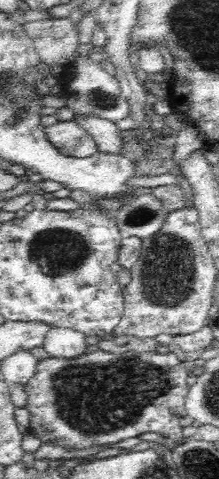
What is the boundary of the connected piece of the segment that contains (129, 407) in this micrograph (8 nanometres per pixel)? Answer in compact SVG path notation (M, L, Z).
M98 349L78 358L45 358L39 361L34 376L24 385L27 394L25 407L29 410L29 432L41 444L62 446L70 452L83 448L108 448L122 440L140 434L160 434L172 444L182 444L184 434L180 418L187 415L184 398L189 390L186 383L189 372L176 354L165 349L137 353L128 351L113 354Z

